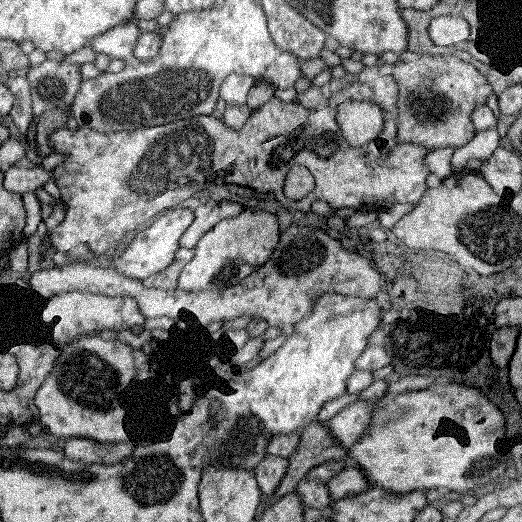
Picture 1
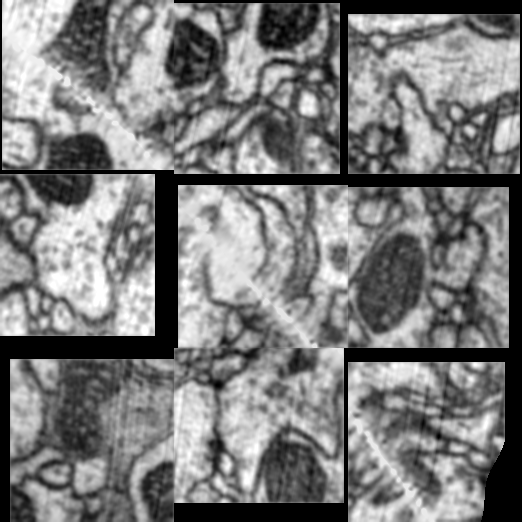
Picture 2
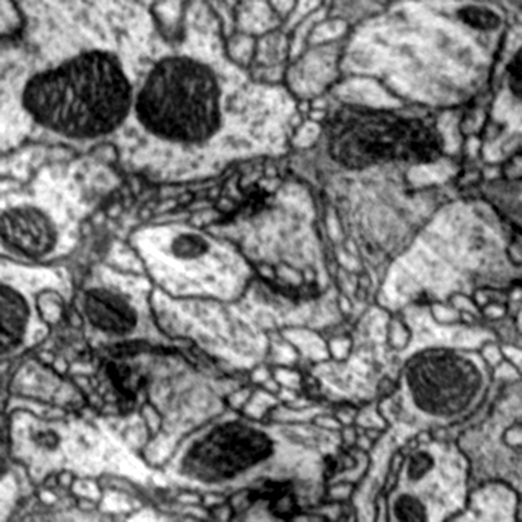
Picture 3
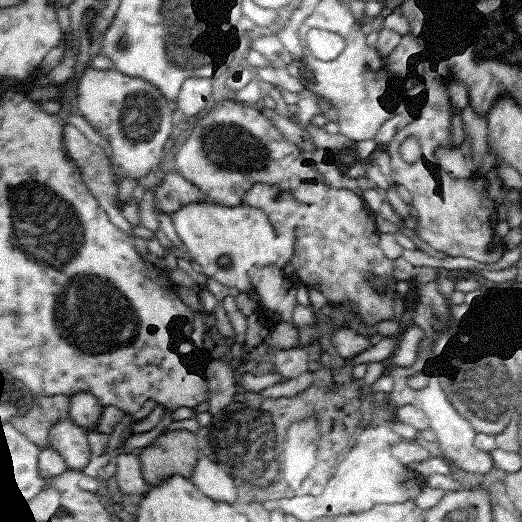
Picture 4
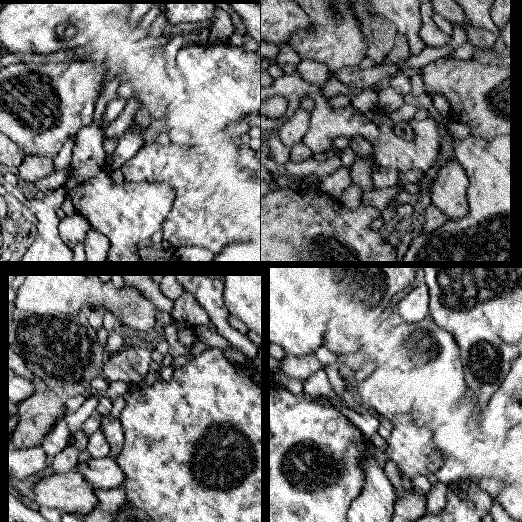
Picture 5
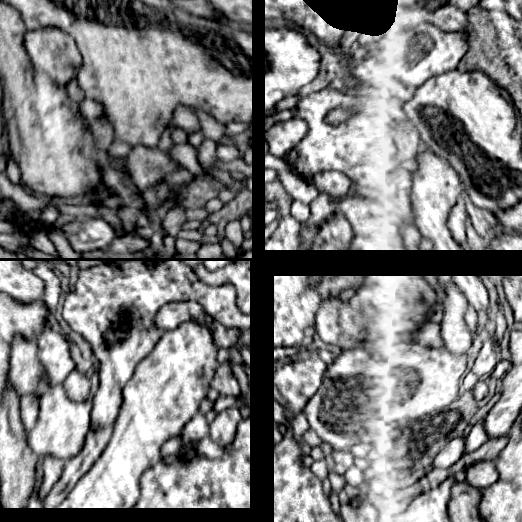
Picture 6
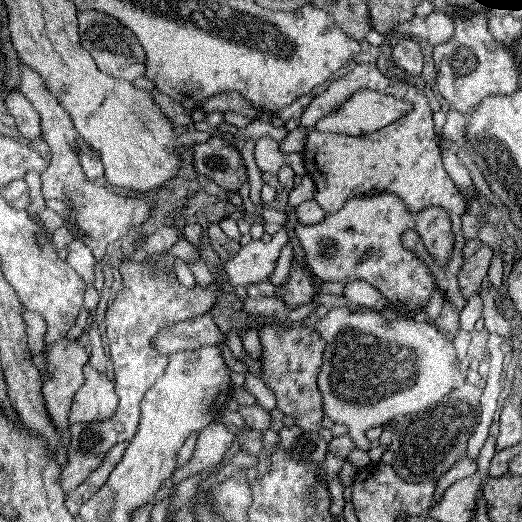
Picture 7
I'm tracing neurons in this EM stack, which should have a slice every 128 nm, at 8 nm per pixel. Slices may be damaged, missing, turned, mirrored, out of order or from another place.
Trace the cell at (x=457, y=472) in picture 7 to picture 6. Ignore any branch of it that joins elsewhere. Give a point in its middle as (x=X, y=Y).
(x=453, y=452)

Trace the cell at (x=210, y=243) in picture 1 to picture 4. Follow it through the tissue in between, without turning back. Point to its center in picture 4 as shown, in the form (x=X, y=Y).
(x=236, y=247)

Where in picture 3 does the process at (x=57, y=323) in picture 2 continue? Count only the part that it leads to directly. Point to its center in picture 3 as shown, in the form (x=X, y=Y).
(x=306, y=136)

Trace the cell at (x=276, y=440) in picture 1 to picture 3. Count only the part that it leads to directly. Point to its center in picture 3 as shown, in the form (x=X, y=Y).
(x=273, y=73)

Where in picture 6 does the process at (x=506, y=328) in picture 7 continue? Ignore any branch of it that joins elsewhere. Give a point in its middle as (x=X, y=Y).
(x=436, y=185)

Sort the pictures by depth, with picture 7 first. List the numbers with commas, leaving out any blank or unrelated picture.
7, 6, 5, 4, 3, 2, 1

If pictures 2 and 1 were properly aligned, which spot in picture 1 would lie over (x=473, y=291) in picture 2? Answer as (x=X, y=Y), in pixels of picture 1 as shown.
(x=141, y=19)

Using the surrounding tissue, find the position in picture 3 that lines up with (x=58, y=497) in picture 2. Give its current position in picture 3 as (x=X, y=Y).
(x=498, y=125)

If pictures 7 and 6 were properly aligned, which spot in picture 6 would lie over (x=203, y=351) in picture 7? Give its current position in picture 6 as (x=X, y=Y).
(x=178, y=337)

